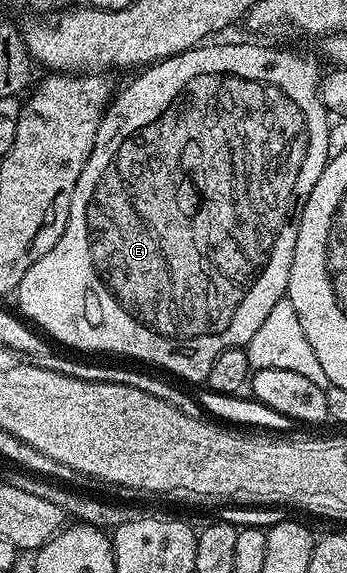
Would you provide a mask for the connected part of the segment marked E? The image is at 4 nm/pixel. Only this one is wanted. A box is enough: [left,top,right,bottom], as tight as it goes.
[17,42,331,383]

